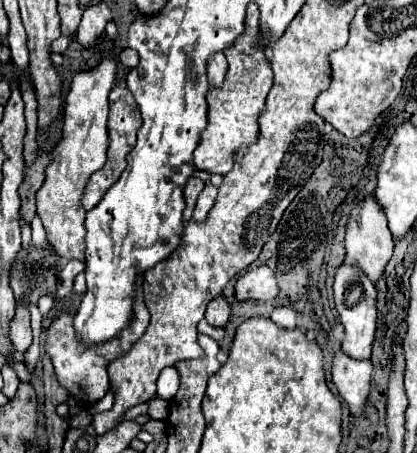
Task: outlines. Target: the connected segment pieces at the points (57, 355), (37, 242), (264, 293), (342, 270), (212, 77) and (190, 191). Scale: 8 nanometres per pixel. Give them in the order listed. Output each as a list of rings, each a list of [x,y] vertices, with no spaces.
[[[136,281],[136,295],[134,295],[132,311],[134,311],[132,313],[132,323],[126,329],[122,329],[116,337],[108,339],[102,345],[84,345],[76,337],[76,331],[74,331],[74,325],[72,325],[72,321],[74,321],[72,315],[60,315],[52,321],[52,325],[46,331],[44,351],[50,355],[50,359],[54,363],[58,383],[68,389],[72,399],[76,399],[80,403],[86,403],[86,405],[92,405],[92,403],[100,401],[106,395],[106,391],[110,389],[110,381],[108,381],[108,373],[106,373],[108,363],[114,361],[116,357],[124,355],[142,337],[144,329],[148,327],[148,309],[142,301],[142,281]]]
[[[36,217],[30,227],[32,227],[32,245],[38,247],[38,249],[44,249],[46,247],[46,233],[44,233],[44,227],[42,227],[40,219]]]
[[[256,267],[236,281],[234,297],[238,301],[270,301],[276,295],[278,285],[268,267]]]
[[[342,263],[334,275],[334,303],[338,317],[344,325],[344,341],[342,349],[350,357],[356,359],[370,359],[372,341],[376,333],[376,289],[374,283],[366,277],[366,273],[358,265]]]
[[[216,53],[214,57],[208,59],[208,83],[210,87],[220,87],[222,81],[224,81],[224,73],[228,69],[228,63],[226,63],[226,57],[222,53]]]
[[[190,177],[190,181],[184,185],[184,201],[186,201],[186,207],[184,207],[184,215],[182,215],[182,221],[188,223],[192,219],[192,211],[194,211],[194,205],[196,205],[196,199],[198,199],[198,193],[204,189],[204,181],[200,179],[194,179]]]

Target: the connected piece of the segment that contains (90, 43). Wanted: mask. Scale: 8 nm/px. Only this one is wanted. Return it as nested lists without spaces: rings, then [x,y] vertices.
[[[94,1],[90,7],[84,9],[82,21],[76,31],[76,39],[84,49],[94,47],[94,43],[104,35],[106,23],[112,21],[112,13],[104,1]]]

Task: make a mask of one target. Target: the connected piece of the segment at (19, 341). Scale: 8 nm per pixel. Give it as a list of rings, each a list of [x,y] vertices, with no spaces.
[[[16,305],[16,315],[10,321],[10,341],[18,353],[26,353],[32,345],[32,329],[30,329],[30,313],[24,305]]]

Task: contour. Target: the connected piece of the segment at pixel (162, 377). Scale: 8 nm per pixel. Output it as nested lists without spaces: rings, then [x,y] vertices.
[[[174,367],[163,369],[157,380],[156,397],[170,401],[174,398],[180,385],[180,376]]]

